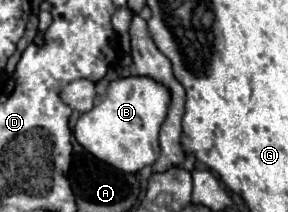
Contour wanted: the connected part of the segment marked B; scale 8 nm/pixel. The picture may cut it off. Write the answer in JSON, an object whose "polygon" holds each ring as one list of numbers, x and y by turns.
{"polygon":[[148,76,116,78,108,84,104,100,78,118,74,136,78,144,98,160,122,172,138,172,140,168,154,164,160,154,158,132,166,120,170,96,170,88,164,88,164,84]]}

